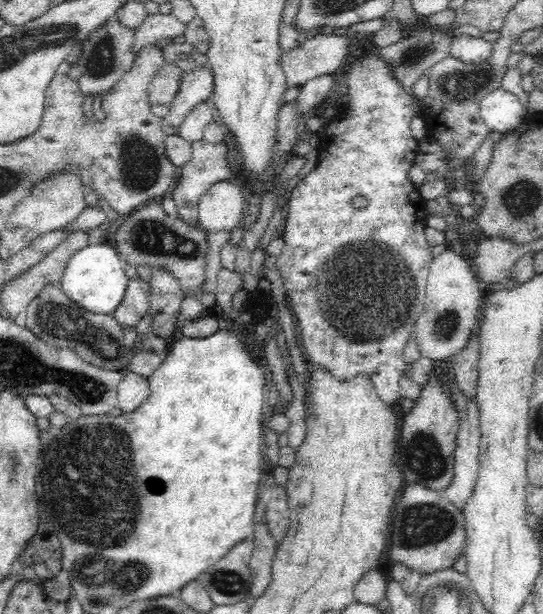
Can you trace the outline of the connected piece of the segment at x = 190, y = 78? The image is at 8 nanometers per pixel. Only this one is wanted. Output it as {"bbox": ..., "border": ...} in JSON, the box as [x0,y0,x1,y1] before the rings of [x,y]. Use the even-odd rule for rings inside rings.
{"bbox":[161,68,214,136],"border":[[[209,68],[183,73],[182,76],[179,93],[169,105],[168,114],[161,119],[167,136],[177,135],[188,113],[200,101],[208,101],[214,89],[214,77]]]}

